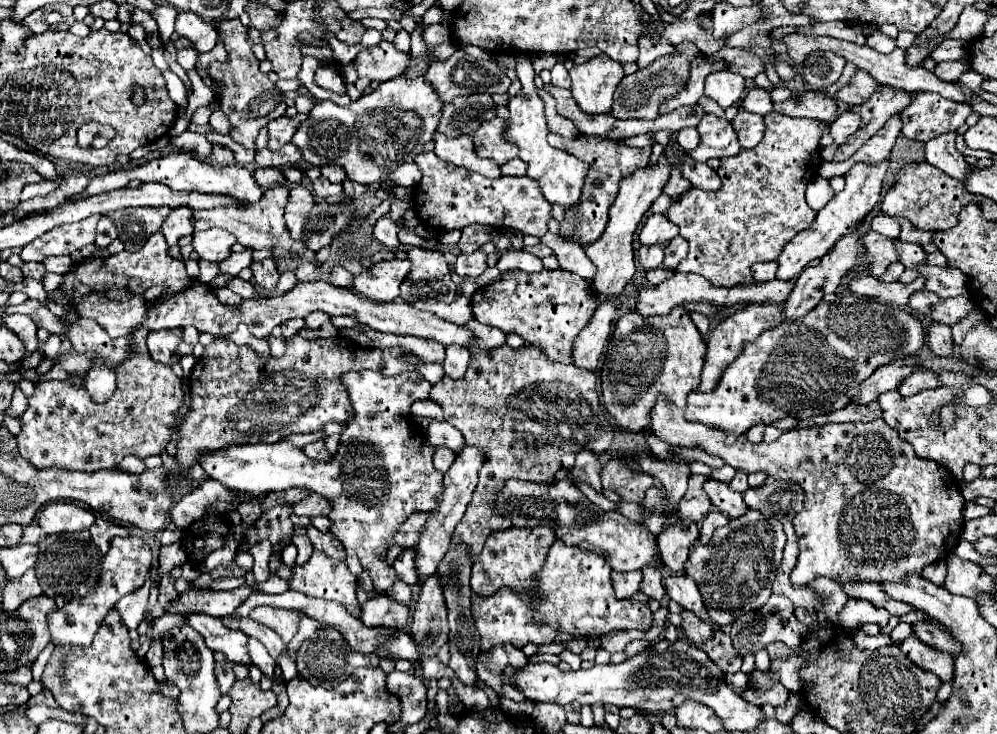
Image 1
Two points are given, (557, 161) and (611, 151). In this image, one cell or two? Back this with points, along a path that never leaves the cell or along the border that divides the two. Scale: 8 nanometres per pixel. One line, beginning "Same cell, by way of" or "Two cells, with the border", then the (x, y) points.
Two cells, with the border (549, 133), (547, 139), (553, 147), (569, 152), (572, 156), (590, 164), (579, 204), (573, 211), (565, 211)

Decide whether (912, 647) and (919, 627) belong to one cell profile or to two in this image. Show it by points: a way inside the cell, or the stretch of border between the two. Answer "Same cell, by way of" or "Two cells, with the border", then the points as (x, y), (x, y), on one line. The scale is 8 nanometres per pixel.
Two cells, with the border (915, 635), (924, 644), (927, 644), (932, 648), (941, 650), (942, 652), (949, 652), (950, 654), (953, 654), (954, 657)

